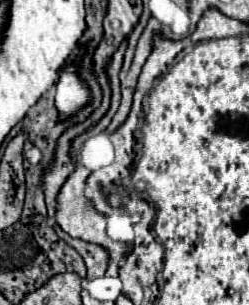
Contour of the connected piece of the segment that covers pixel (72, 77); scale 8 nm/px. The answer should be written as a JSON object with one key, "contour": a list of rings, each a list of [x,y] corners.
{"contour":[[[79,58],[75,60],[75,64],[71,64],[69,68],[65,68],[61,72],[59,82],[57,82],[55,106],[57,106],[61,118],[67,118],[67,116],[75,114],[81,106],[85,106],[89,102],[89,92],[79,78],[77,64],[79,64]]]}

